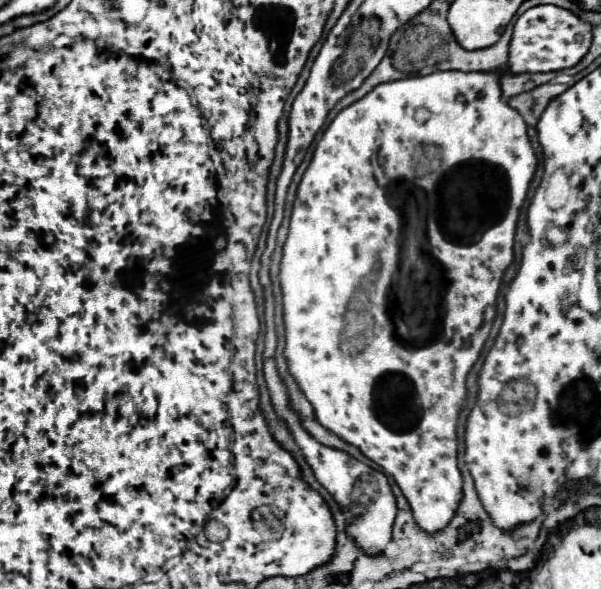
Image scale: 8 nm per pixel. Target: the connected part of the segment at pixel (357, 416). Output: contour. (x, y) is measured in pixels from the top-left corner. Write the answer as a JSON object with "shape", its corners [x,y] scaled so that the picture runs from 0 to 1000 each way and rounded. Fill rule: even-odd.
{"shape":[[[727,121],[707,131],[677,131],[651,141],[634,141],[604,168],[571,185],[551,205],[534,239],[527,243],[521,273],[498,311],[484,362],[481,399],[471,416],[464,477],[471,494],[474,610],[481,620],[481,633],[494,647],[511,681],[521,688],[527,715],[541,728],[567,742],[574,752],[591,756],[611,779],[627,786],[637,803],[657,813],[684,861],[694,895],[707,905],[727,905],[740,898],[757,878],[760,861],[770,847],[770,813],[760,793],[760,711],[767,694],[777,688],[774,643],[780,626],[797,610],[804,586],[817,565],[834,470],[854,443],[864,355],[877,334],[880,311],[894,287],[894,267],[877,233],[877,212],[870,199],[834,165],[834,127],[834,121]],[[687,246],[687,304],[674,306],[686,307],[717,328],[717,341],[710,331],[712,406],[715,418],[727,424],[725,436],[744,458],[740,465],[747,475],[740,497],[737,569],[717,586],[677,593],[657,579],[654,552],[634,548],[631,542],[631,562],[624,562],[617,586],[594,606],[571,603],[561,576],[567,569],[577,514],[591,497],[591,474],[597,474],[597,419],[591,419],[597,406],[591,406],[591,365],[604,365],[604,351],[617,345],[617,324],[624,324],[624,311],[641,324],[644,334],[642,323],[649,309],[631,275],[631,250]],[[777,273],[780,301],[774,324],[767,324],[770,280],[764,277]],[[740,348],[754,351],[750,365],[740,365]],[[837,365],[840,382],[824,385],[824,379],[830,379]]]}

